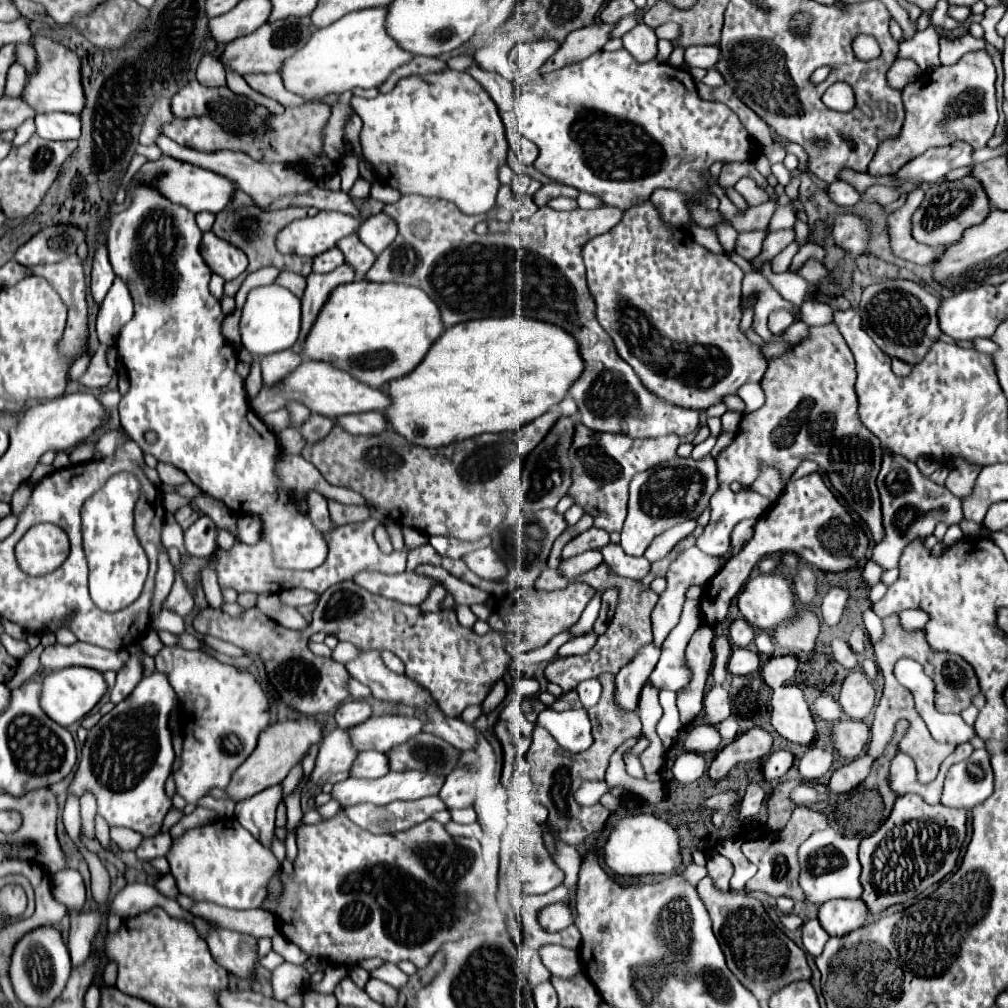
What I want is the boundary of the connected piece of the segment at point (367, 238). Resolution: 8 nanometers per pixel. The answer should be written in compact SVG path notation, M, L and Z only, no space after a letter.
M377 213L363 221L357 235L365 247L369 247L375 255L379 255L395 239L397 225L385 213Z

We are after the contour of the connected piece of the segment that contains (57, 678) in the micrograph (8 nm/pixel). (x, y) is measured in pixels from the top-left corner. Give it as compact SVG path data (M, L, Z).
M65 667L57 669L45 675L43 679L43 691L41 691L41 709L59 725L69 727L71 723L83 719L97 701L105 695L107 685L103 681L103 675L89 667Z

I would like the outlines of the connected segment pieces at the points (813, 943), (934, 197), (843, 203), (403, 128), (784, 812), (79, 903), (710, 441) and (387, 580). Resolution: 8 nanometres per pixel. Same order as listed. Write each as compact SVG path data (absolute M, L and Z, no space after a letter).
M809 919L801 929L803 929L803 945L805 945L805 949L813 957L819 957L825 943L827 943L827 939L829 939L827 931L821 927L821 923L817 919Z
M963 177L955 181L941 181L939 185L925 189L925 199L913 215L913 237L927 245L951 245L963 237L967 227L983 223L991 213L991 201L983 191L983 185L975 177Z
M835 181L827 189L829 199L839 207L853 207L859 201L859 193L845 181Z
M445 69L441 75L435 75L435 83L429 83L419 75L405 77L393 91L379 93L373 99L353 97L351 105L363 119L363 155L375 165L379 183L395 187L401 193L417 193L453 201L459 209L463 209L463 213L469 215L489 213L495 207L495 197L501 185L497 169L507 163L509 147L505 127L493 99L469 73Z
M783 781L775 789L777 795L773 791L773 795L769 799L769 821L767 821L769 829L781 831L785 827L785 823L789 821L789 817L795 809L795 803L789 799L789 795L797 785L801 785L801 781Z
M65 869L53 875L51 879L53 895L67 909L81 909L85 905L85 883L79 871Z
M709 435L703 443L699 443L699 445L695 445L695 449L693 449L693 453L691 453L691 457L693 459L701 459L701 457L705 457L705 455L709 455L711 453L711 449L715 447L715 437L713 435Z
M359 571L359 575L355 575L353 581L371 593L379 593L381 597L409 605L423 603L429 593L429 587L435 583L435 579L415 575L413 571L411 573L403 571L399 575L379 575L377 571Z

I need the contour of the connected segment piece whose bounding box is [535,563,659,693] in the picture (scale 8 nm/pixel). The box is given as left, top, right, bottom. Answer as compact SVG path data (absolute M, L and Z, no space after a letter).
M601 563L595 569L585 571L585 573L581 573L581 575L577 575L577 577L572 579L563 577L559 569L545 569L541 581L537 581L535 587L537 589L545 589L545 591L555 591L555 589L563 589L569 583L576 581L591 585L599 595L603 595L607 589L615 587L619 591L619 603L617 603L615 615L613 615L607 631L597 639L595 647L587 655L571 655L571 657L556 658L546 667L546 679L549 679L555 685L559 685L565 693L573 691L581 681L599 677L601 673L615 675L623 665L627 665L637 655L637 651L641 647L651 643L651 611L653 611L653 607L659 601L659 595L653 593L651 589L643 589L641 581L633 581L633 579L625 579L625 577L615 575L615 573L609 571L609 567L605 563Z

